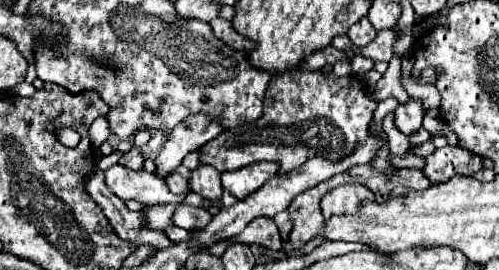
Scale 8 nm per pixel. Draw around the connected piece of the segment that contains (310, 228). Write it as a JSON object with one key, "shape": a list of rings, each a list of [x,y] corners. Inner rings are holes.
{"shape":[[[326,180],[318,186],[314,186],[312,190],[306,190],[304,194],[296,196],[294,202],[290,204],[288,212],[292,216],[294,230],[290,234],[290,240],[284,242],[284,250],[288,254],[302,248],[308,240],[312,240],[312,234],[316,234],[316,230],[320,230],[320,226],[324,226],[324,216],[320,210],[320,198],[328,190],[332,190],[328,184],[332,184],[332,182]]]}

